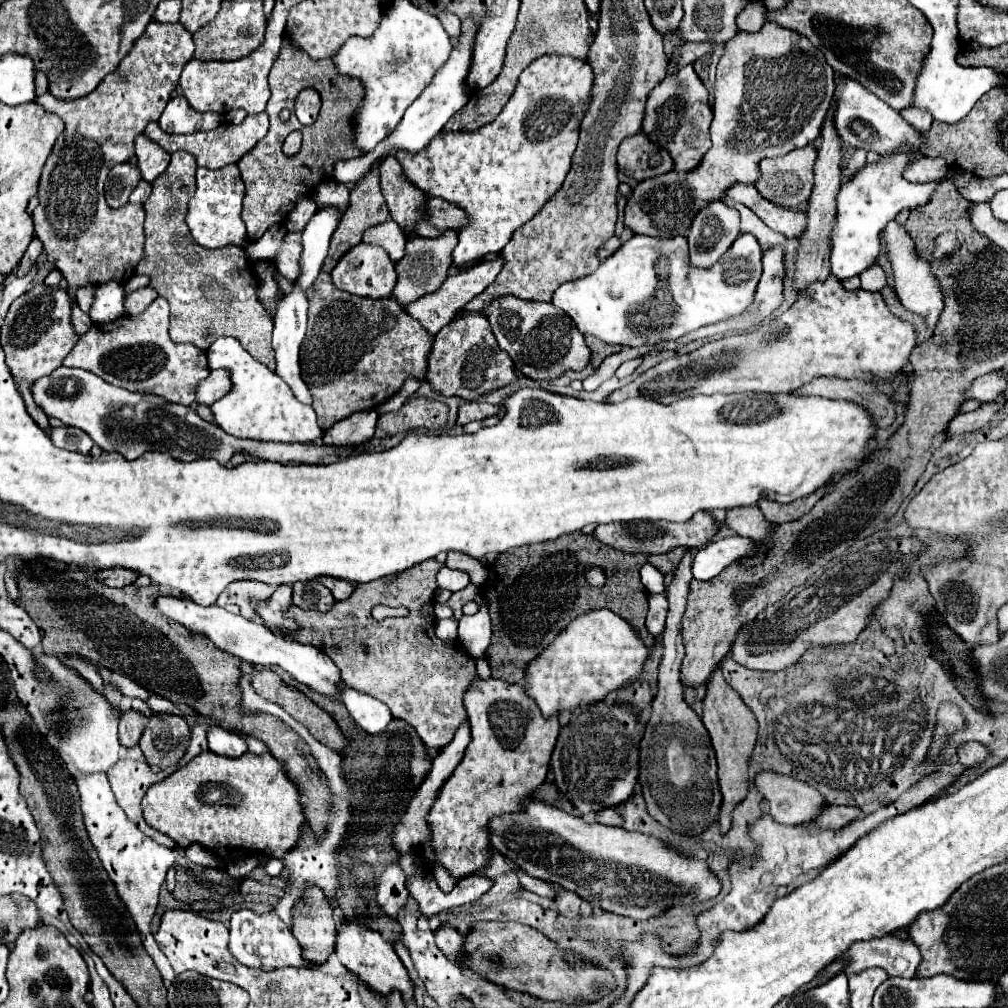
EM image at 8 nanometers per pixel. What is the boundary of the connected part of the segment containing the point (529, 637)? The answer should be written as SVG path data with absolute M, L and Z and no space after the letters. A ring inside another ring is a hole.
M583 531L501 553L491 565L487 565L489 577L481 585L481 595L487 599L497 639L501 635L501 639L505 637L507 641L499 643L495 639L495 643L491 643L491 647L485 651L485 659L489 655L487 661L491 665L491 675L507 683L519 683L525 675L527 663L535 659L549 643L553 643L555 635L573 617L601 607L607 607L627 619L641 639L645 639L647 647L653 649L657 639L645 629L647 593L639 577L643 563L647 563L647 555L623 553L613 547L605 547L593 535L585 535ZM589 565L603 567L607 575L607 585L603 589L591 589L585 583L583 569Z

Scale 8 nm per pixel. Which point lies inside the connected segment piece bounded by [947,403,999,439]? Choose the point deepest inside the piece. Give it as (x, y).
(964, 422)

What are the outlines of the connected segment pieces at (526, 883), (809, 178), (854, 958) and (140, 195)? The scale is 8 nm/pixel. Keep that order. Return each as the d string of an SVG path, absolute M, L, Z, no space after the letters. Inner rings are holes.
M517 869L517 877L519 877L519 881L521 881L521 887L527 889L527 891L533 891L533 893L543 895L543 897L553 897L553 895L555 895L553 885L547 883L547 881L541 881L541 879L529 877L525 871L519 871L519 869Z
M813 145L789 151L783 157L775 157L775 159L763 159L761 163L761 177L757 179L755 187L757 191L769 199L771 203L779 205L779 207L803 207L811 195L813 189L813 163L817 157L817 149Z
M887 935L883 939L851 943L851 951L847 951L847 955L841 955L841 959L849 961L849 965L845 967L847 975L855 973L855 969L863 971L880 967L889 973L889 977L913 977L921 955L909 939L901 941L895 935Z
M141 179L137 187L133 190L129 197L129 201L135 204L143 204L152 191L151 183Z

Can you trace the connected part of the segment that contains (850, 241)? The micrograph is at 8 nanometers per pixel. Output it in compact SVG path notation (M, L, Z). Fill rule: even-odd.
M897 151L891 157L881 157L877 163L867 163L859 167L853 177L841 185L841 191L837 195L835 227L829 235L831 275L843 281L875 265L881 251L881 231L885 229L885 225L895 219L901 209L915 209L929 201L935 185L913 185L903 177L905 169L915 161L917 157L913 157L911 153Z

